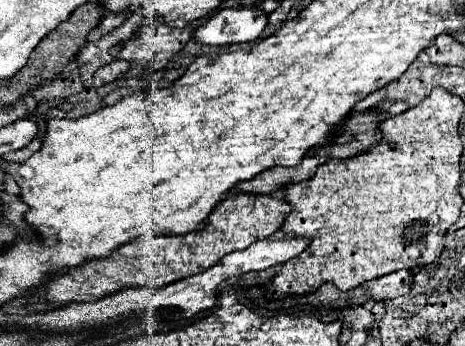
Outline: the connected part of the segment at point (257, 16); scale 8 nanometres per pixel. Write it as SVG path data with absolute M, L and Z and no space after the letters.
M259 7L221 9L205 25L201 25L193 37L209 45L255 43L267 23L267 13Z

